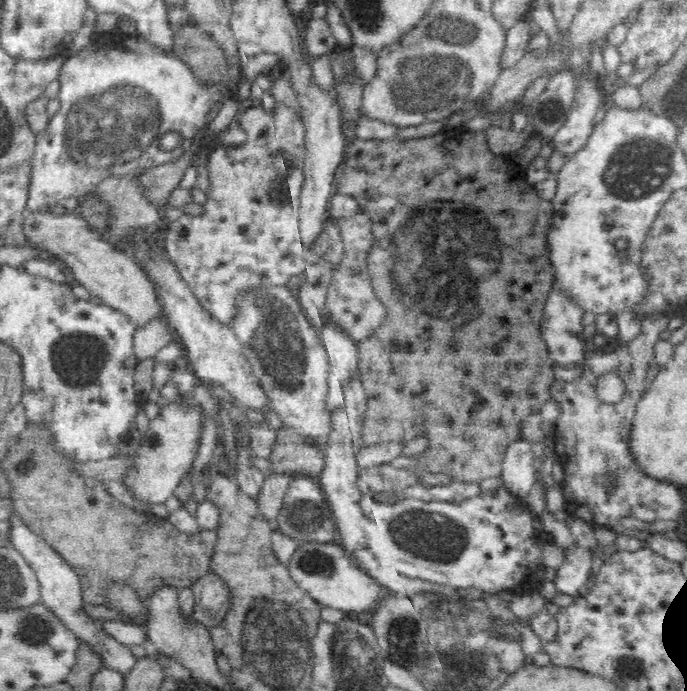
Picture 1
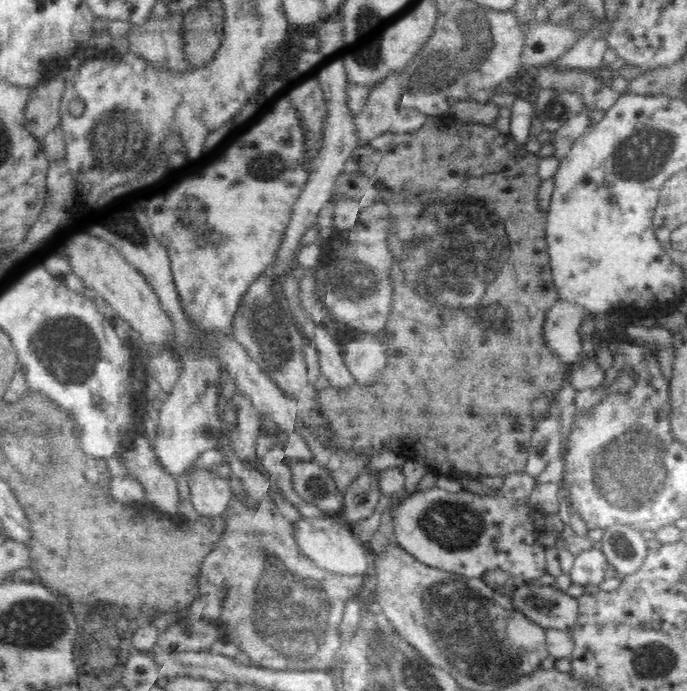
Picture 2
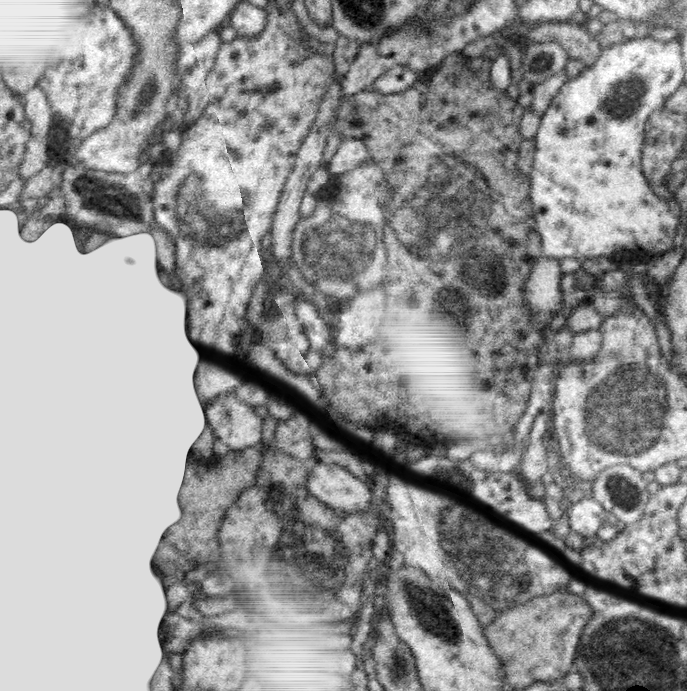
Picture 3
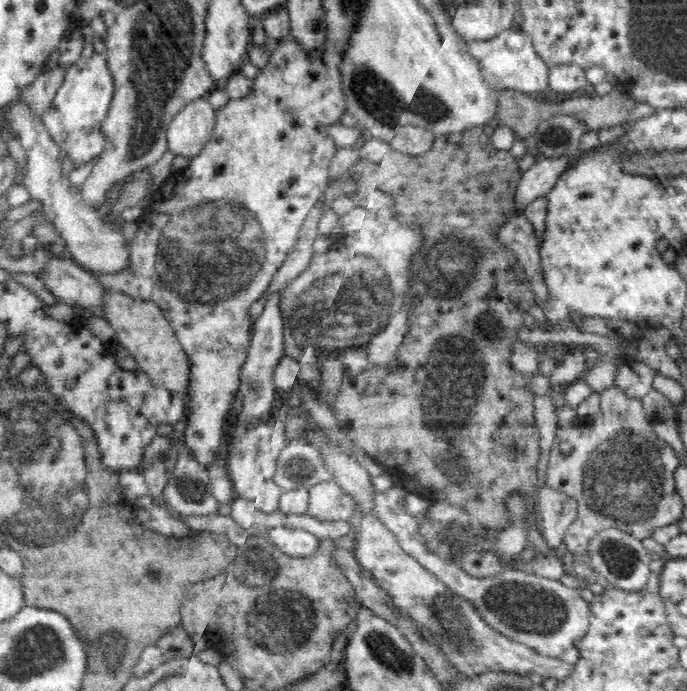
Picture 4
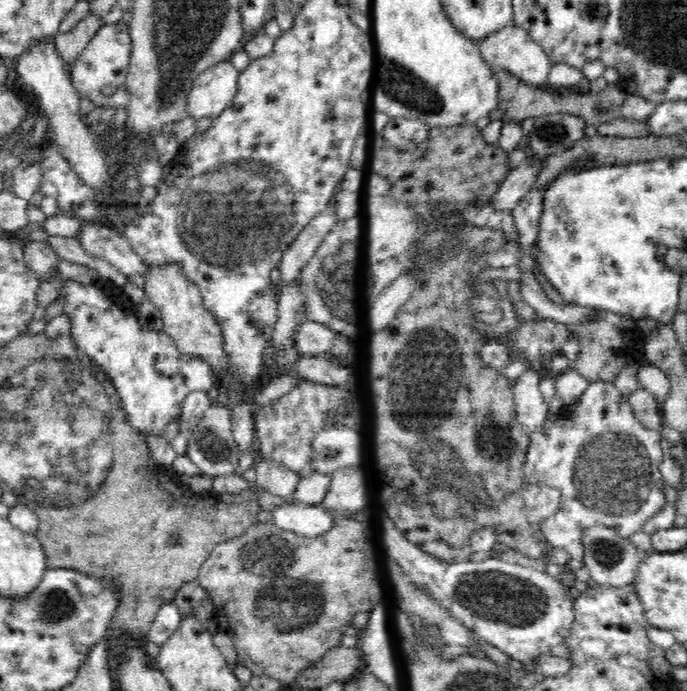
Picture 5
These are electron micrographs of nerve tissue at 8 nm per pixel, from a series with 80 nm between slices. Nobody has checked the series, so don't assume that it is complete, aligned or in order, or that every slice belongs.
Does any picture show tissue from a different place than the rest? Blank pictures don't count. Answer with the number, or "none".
none

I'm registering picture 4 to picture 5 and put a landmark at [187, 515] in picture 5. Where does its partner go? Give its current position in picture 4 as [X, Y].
[164, 550]

